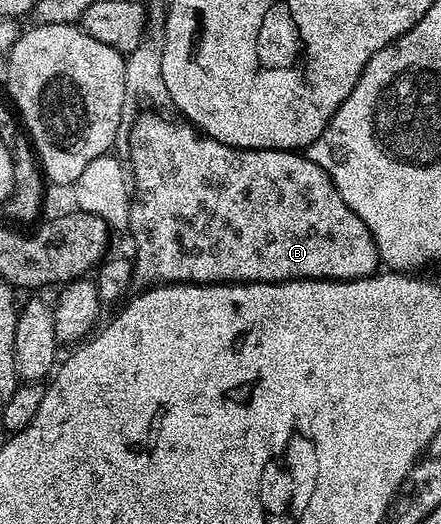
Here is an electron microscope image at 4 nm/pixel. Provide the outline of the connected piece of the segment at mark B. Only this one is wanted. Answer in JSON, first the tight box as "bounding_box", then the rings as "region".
{"bounding_box":[129,110,381,289],"region":[[[144,110],[144,115],[136,117],[136,123],[131,127],[131,165],[129,163],[129,179],[133,184],[133,194],[131,196],[131,227],[130,238],[135,238],[134,262],[134,286],[139,289],[146,289],[152,285],[162,285],[165,283],[284,283],[290,279],[364,279],[366,275],[376,274],[381,260],[379,250],[375,248],[375,238],[371,235],[371,230],[343,203],[343,199],[337,193],[335,183],[321,170],[313,160],[308,159],[306,154],[296,153],[294,151],[249,151],[245,147],[230,147],[221,141],[211,139],[204,135],[202,131],[191,126],[186,121],[174,123],[171,119],[166,119],[163,115],[154,115],[154,110]]]}

